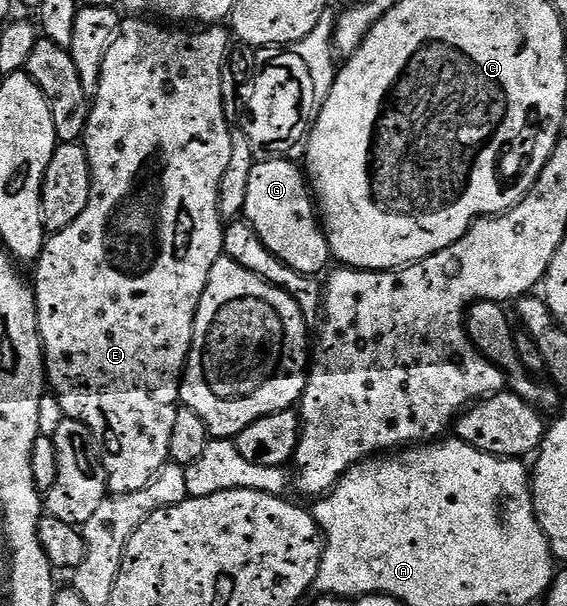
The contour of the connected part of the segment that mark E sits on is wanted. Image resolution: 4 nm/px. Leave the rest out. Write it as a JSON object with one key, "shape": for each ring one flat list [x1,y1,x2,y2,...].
{"shape":[[146,17,126,18,121,20,120,34,114,38,114,44,104,57,98,92,92,97,94,108,88,111,86,120,84,146,90,166,90,200,84,213,80,213,80,217,76,217,72,225,62,231,53,232,47,238,36,260,33,268,34,279,32,278,34,299,38,303,38,332,42,338,42,353,46,357,49,390,59,399,65,418,80,421,90,431,100,452,106,485,111,496,136,493,137,490,144,489,153,482,170,458,172,425,176,425,180,410,180,388,186,369,186,358,190,356,190,346,194,340,194,322,200,297,210,280,212,265,216,265,216,261,224,255,224,220,218,208,218,190,224,177,224,169,228,169,228,160,232,157,231,120,222,104,222,70,227,65,228,52,231,50,231,32,222,25,194,29,198,31,181,31,178,28,181,26,163,25]]}

